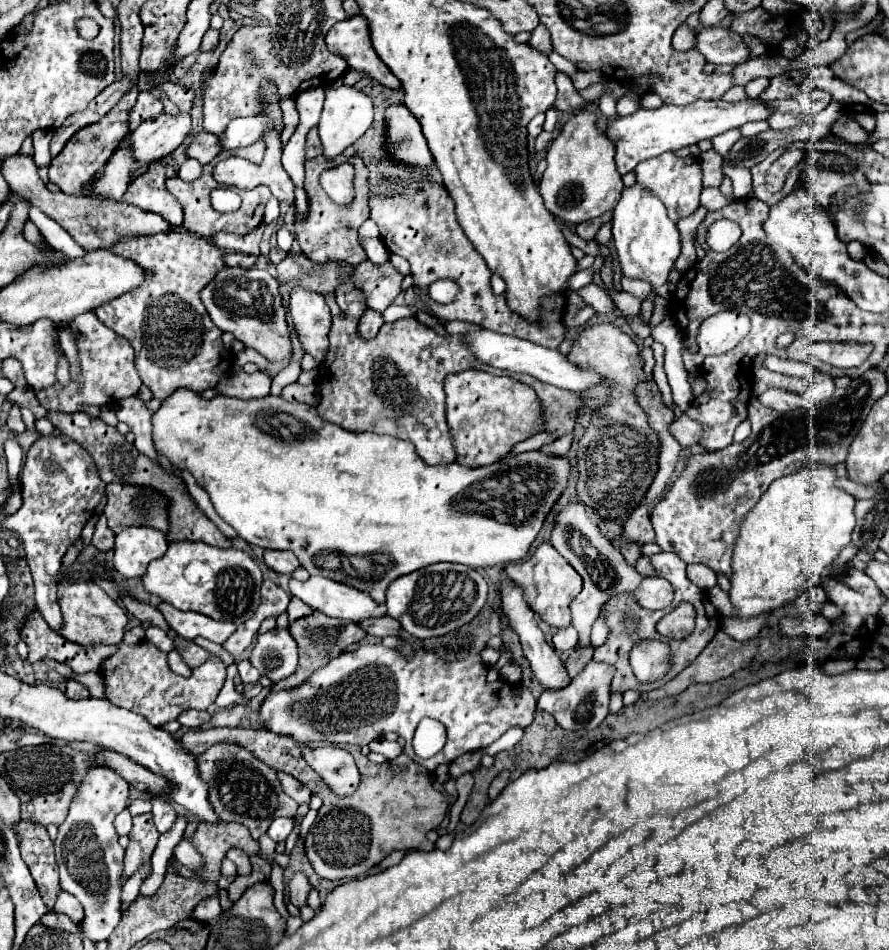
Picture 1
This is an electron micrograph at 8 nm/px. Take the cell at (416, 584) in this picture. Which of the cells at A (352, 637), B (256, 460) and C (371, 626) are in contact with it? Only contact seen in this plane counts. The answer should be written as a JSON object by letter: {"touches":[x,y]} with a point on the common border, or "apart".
{"A":"apart","B":{"touches":[424,567]},"C":{"touches":[395,619]}}

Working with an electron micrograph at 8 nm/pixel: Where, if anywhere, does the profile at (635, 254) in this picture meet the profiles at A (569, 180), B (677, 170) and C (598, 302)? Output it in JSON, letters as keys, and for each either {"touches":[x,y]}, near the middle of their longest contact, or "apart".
{"A":{"touches":[618,198]},"B":{"touches":[659,199]},"C":"apart"}

